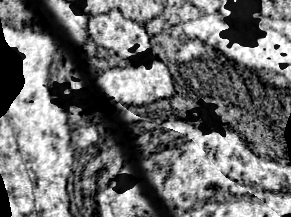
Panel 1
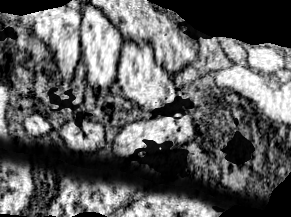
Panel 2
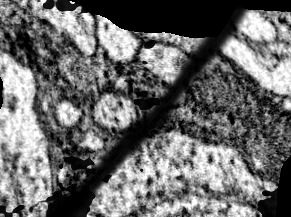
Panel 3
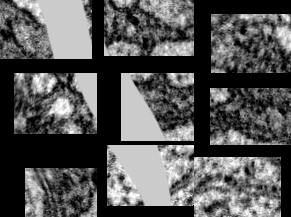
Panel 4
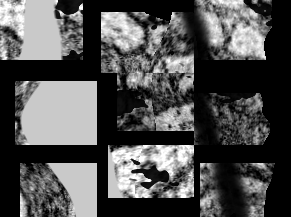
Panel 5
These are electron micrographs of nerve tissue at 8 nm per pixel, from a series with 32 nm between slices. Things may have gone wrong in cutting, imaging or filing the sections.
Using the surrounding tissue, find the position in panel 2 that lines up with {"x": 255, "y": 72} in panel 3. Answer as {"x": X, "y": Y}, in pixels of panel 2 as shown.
{"x": 259, "y": 96}

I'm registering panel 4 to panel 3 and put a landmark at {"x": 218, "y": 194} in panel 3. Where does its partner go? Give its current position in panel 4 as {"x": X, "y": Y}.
{"x": 239, "y": 187}

